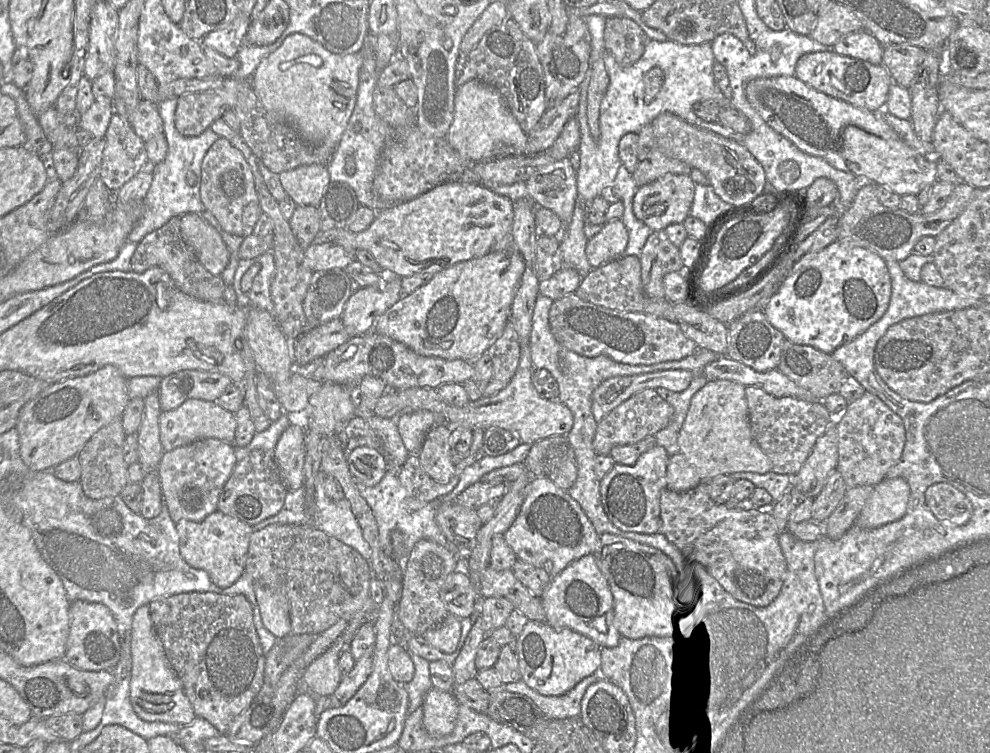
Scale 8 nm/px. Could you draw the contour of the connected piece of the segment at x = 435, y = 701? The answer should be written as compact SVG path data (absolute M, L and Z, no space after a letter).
M431 688L425 695L423 709L423 727L432 736L450 734L457 721L459 703L452 692Z

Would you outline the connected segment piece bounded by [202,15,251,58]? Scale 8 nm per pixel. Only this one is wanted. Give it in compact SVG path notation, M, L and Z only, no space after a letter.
M240 15L224 28L206 34L202 38L202 44L228 58L234 58L245 40L250 22L251 16Z

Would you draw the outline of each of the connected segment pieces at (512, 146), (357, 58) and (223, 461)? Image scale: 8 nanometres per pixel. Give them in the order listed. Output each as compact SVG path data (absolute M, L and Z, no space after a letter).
M476 79L456 88L453 120L446 139L462 158L469 161L527 154L527 134L521 129L502 94L495 87Z
M293 33L261 61L250 85L275 118L289 124L304 140L335 153L356 104L362 63L362 51L335 54L310 37Z
M216 438L200 439L164 452L157 474L164 505L174 523L181 520L202 521L216 511L221 492L236 463L234 445Z

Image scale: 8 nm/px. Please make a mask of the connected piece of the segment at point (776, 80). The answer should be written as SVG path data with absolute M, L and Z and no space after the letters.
M795 76L755 78L747 83L745 94L751 106L771 128L804 153L820 157L834 168L855 176L866 177L873 184L885 186L900 197L917 196L924 187L937 181L937 162L933 157L923 156L905 143L878 112L867 111L828 96Z

